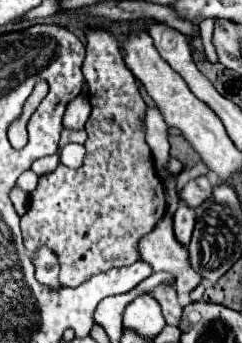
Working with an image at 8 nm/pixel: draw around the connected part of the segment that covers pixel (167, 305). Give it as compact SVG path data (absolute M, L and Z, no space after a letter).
M155 288L155 290L151 290L151 294L153 294L153 298L161 304L161 310L163 310L163 316L165 316L165 322L167 324L171 324L171 326L177 326L179 322L181 322L181 304L177 302L177 294L175 294L175 290L171 288Z

